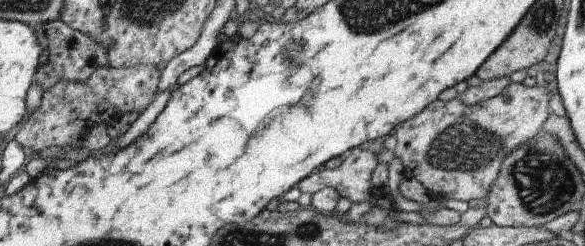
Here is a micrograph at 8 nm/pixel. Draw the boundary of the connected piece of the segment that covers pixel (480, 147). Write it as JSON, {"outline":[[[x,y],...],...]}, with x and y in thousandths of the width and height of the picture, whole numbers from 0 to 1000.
{"outline":[[[870,333],[848,390],[800,431],[788,407],[788,382],[768,411],[740,411],[713,467],[691,488],[674,520],[677,585],[670,626],[685,654],[687,711],[706,720],[720,744],[740,805],[774,809],[774,817],[809,817],[831,809],[838,752],[850,711],[860,630],[894,585],[897,569],[921,541],[925,504],[938,451],[938,382],[926,341],[911,354],[891,333]]]}

